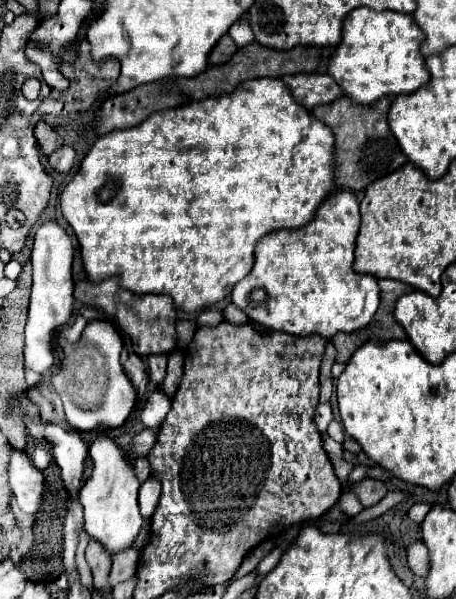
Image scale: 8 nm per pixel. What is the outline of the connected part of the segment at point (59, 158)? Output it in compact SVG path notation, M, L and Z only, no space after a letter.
M61 145L49 155L49 163L59 173L69 173L69 169L73 167L73 159L75 159L75 151L71 145Z

